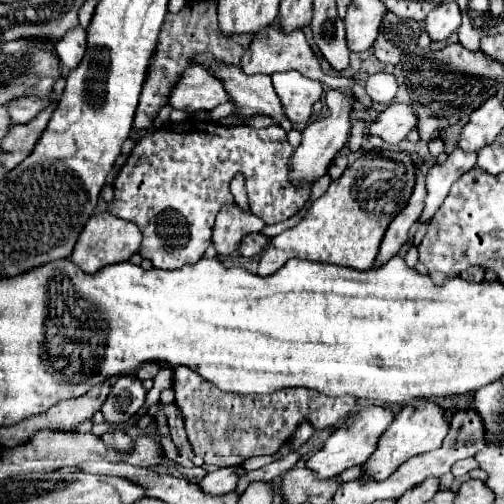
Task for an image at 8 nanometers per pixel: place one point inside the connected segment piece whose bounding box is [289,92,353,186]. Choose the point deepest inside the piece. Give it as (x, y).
(322, 139)

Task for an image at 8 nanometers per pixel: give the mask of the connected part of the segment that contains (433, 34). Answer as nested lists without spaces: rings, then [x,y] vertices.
[[[453,2],[429,12],[429,16],[425,18],[423,30],[429,34],[433,42],[441,42],[441,40],[447,40],[459,28],[459,24],[461,24],[461,12]]]

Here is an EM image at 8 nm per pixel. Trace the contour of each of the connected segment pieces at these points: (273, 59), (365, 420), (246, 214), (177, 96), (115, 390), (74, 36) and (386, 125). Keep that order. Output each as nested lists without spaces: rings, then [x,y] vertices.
[[[275,24],[273,28],[269,28],[269,32],[265,32],[265,36],[255,36],[255,40],[253,40],[251,46],[249,46],[249,50],[243,54],[239,66],[241,66],[241,70],[243,70],[245,74],[269,74],[269,76],[275,74],[275,72],[297,70],[297,72],[301,72],[303,76],[325,83],[332,89],[350,90],[366,107],[371,107],[373,104],[371,98],[367,96],[364,87],[353,78],[341,76],[332,77],[323,74],[323,70],[321,70],[321,66],[319,66],[319,60],[315,58],[313,50],[309,48],[309,44],[307,44],[307,40],[305,40],[305,36],[303,36],[301,30],[291,32],[291,34],[285,34],[285,32],[281,32],[279,26]]]
[[[363,406],[357,414],[349,416],[347,422],[337,428],[329,438],[327,442],[323,444],[321,450],[317,450],[315,454],[311,454],[307,460],[305,460],[305,466],[315,472],[315,476],[319,480],[325,480],[325,478],[333,478],[337,474],[341,474],[343,470],[351,468],[351,466],[359,466],[363,464],[371,452],[375,452],[377,448],[377,440],[379,436],[387,430],[387,426],[393,422],[393,412],[389,408],[381,408],[381,406]]]
[[[237,204],[225,206],[217,214],[217,222],[213,228],[213,244],[217,248],[217,254],[235,252],[245,234],[259,232],[263,226],[265,222],[253,212],[241,210]]]
[[[185,68],[181,80],[173,86],[169,94],[169,106],[175,110],[183,110],[189,116],[195,116],[197,110],[213,110],[217,104],[229,102],[225,88],[221,88],[221,80],[213,80],[205,68]]]
[[[119,376],[111,386],[111,392],[101,408],[107,422],[121,424],[129,420],[127,416],[135,416],[139,408],[145,404],[145,390],[139,380],[129,376]]]
[[[75,26],[55,44],[55,54],[65,68],[73,70],[77,68],[77,64],[85,54],[85,46],[87,46],[87,32],[85,28]]]
[[[391,104],[369,126],[369,134],[377,134],[389,144],[399,144],[403,138],[407,138],[407,134],[413,128],[417,128],[417,124],[419,124],[419,118],[413,106]]]

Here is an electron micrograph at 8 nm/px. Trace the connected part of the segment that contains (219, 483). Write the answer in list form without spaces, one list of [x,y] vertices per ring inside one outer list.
[[[233,466],[233,468],[219,468],[219,470],[215,470],[215,472],[209,472],[209,474],[199,482],[199,486],[201,486],[201,490],[203,490],[205,494],[223,496],[223,494],[227,494],[227,492],[231,492],[231,490],[235,488],[235,484],[237,484],[237,480],[239,480],[237,470],[239,470],[239,468]]]

